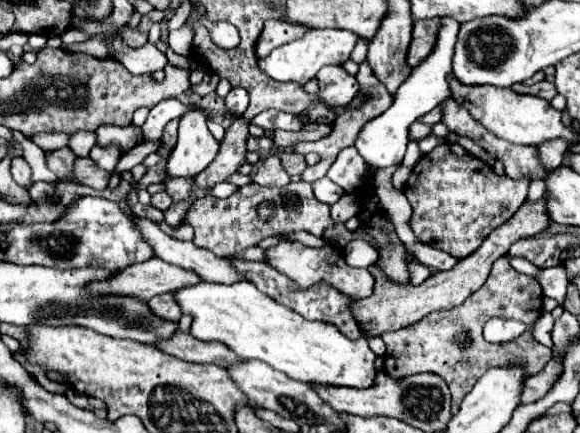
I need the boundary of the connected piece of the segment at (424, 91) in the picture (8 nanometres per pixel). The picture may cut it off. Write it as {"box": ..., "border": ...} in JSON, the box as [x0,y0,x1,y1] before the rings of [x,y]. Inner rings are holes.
{"box":[355,18,459,168],"border":[[[443,18],[441,22],[443,24],[441,24],[441,30],[439,30],[435,50],[419,66],[415,66],[411,76],[399,86],[397,94],[393,96],[391,108],[385,110],[381,116],[373,118],[371,122],[367,122],[367,126],[363,126],[363,130],[359,132],[359,136],[355,140],[355,148],[365,158],[365,162],[371,164],[373,168],[389,168],[389,166],[401,164],[403,154],[405,154],[405,146],[407,146],[409,126],[419,116],[427,114],[439,102],[443,102],[445,98],[451,96],[451,90],[449,90],[445,76],[451,72],[451,56],[453,56],[453,46],[455,46],[457,32],[459,32],[459,22],[451,20],[451,18]]]}

